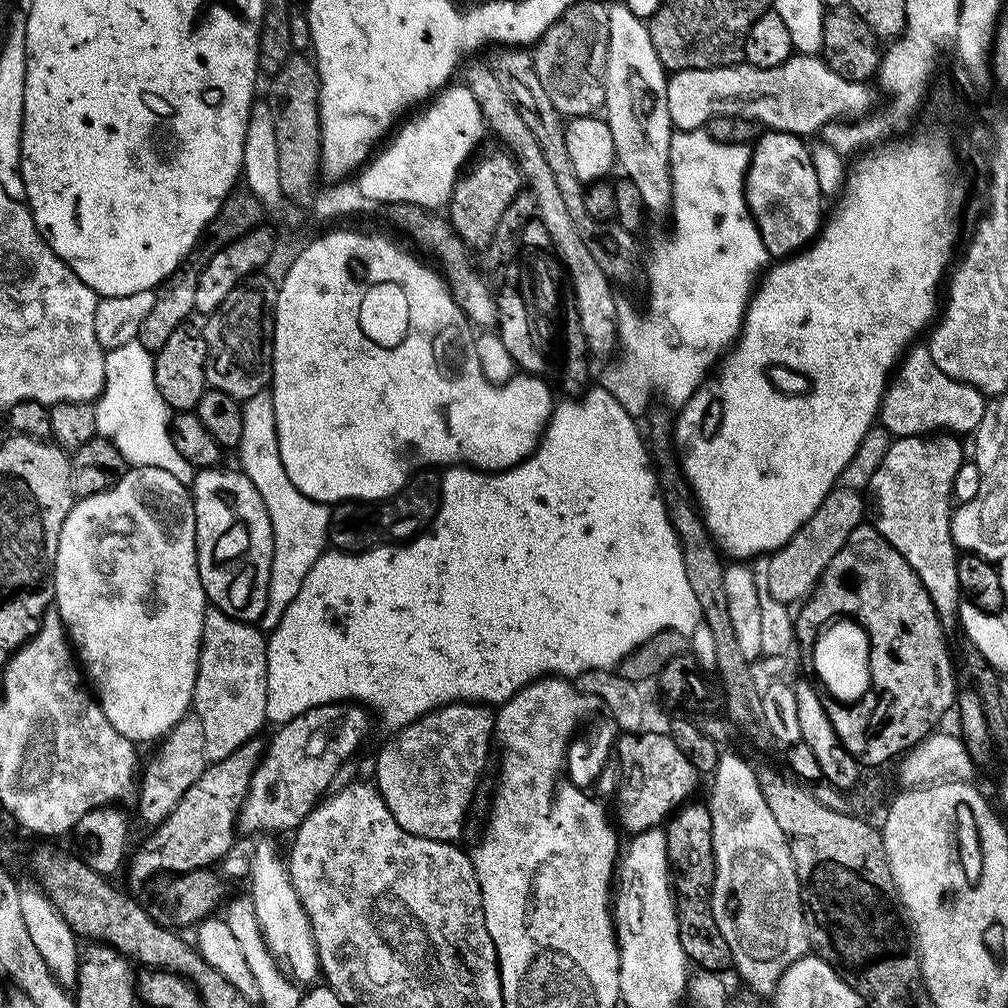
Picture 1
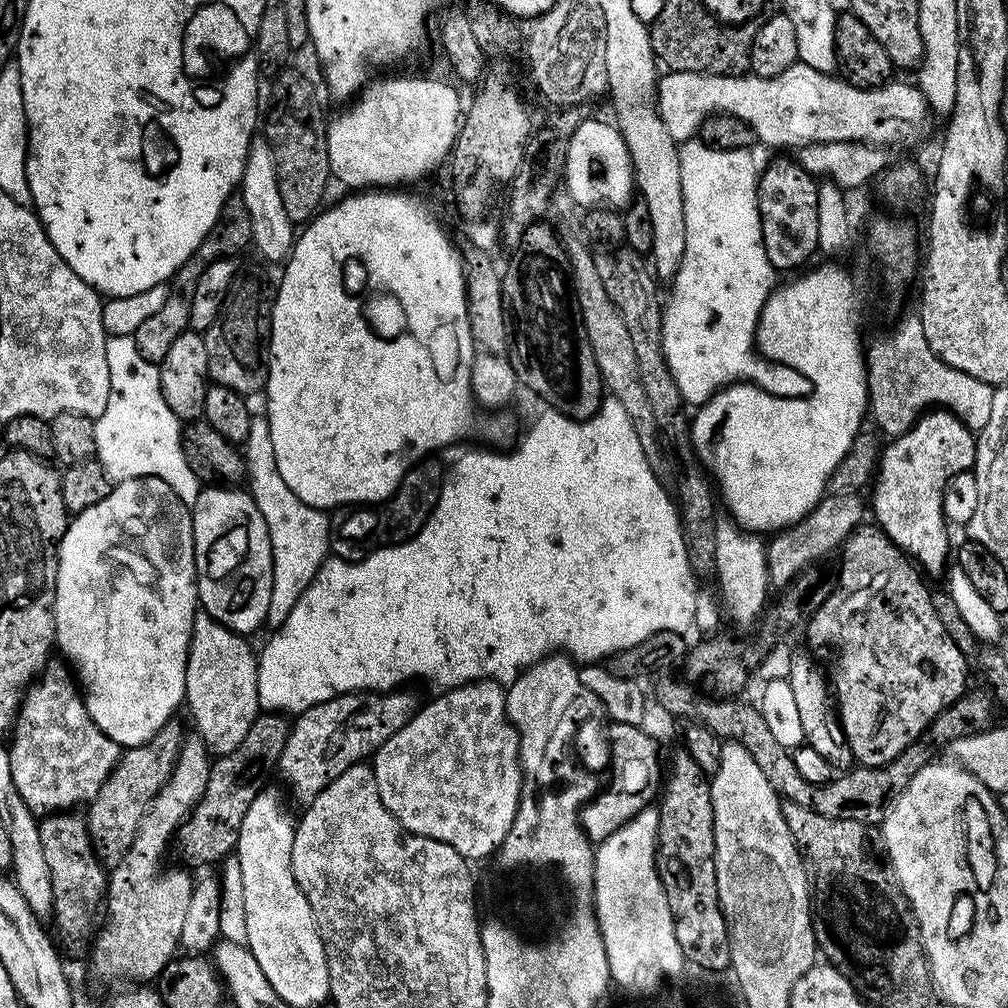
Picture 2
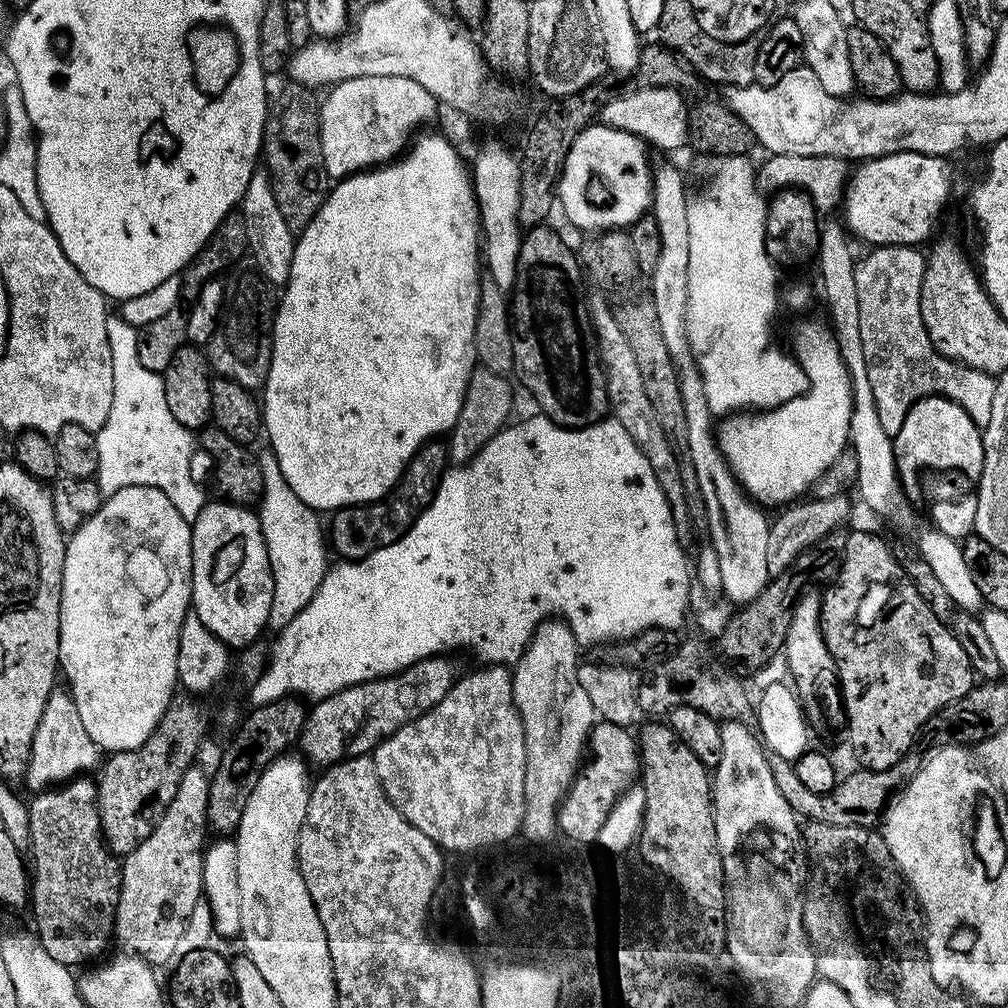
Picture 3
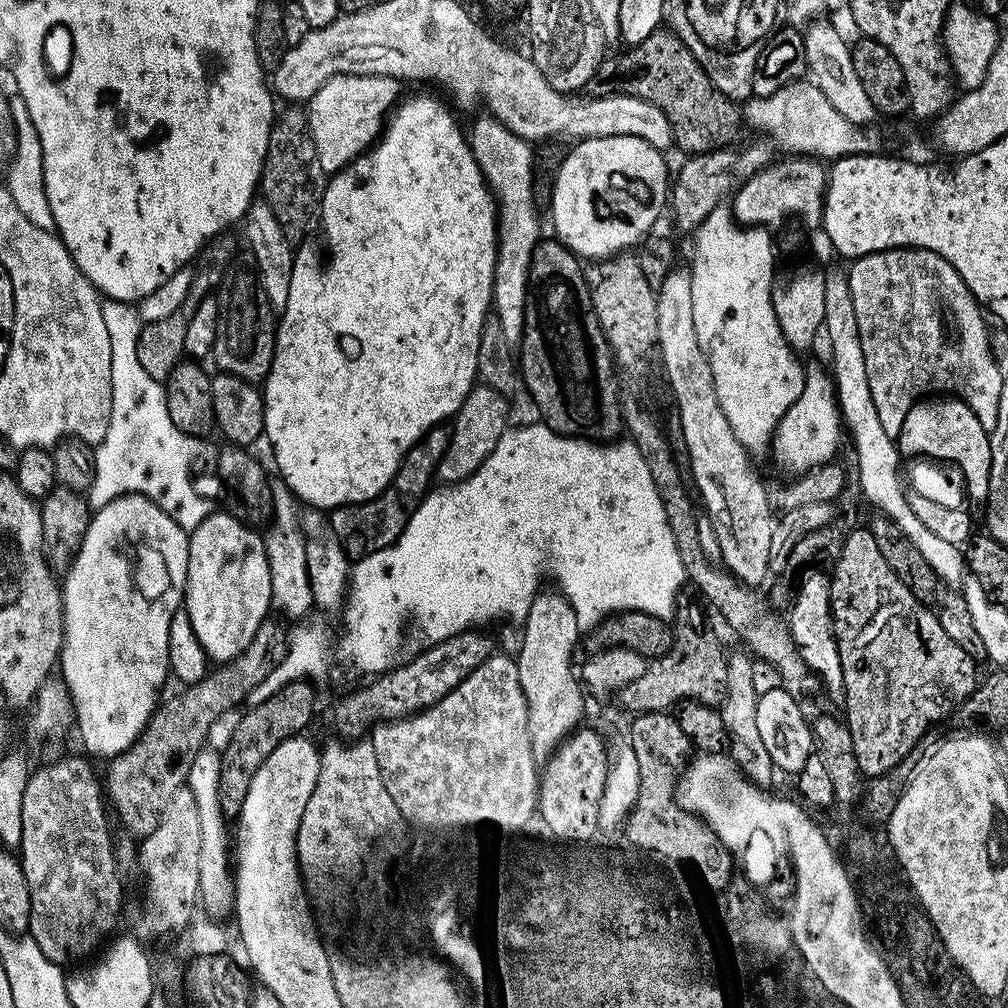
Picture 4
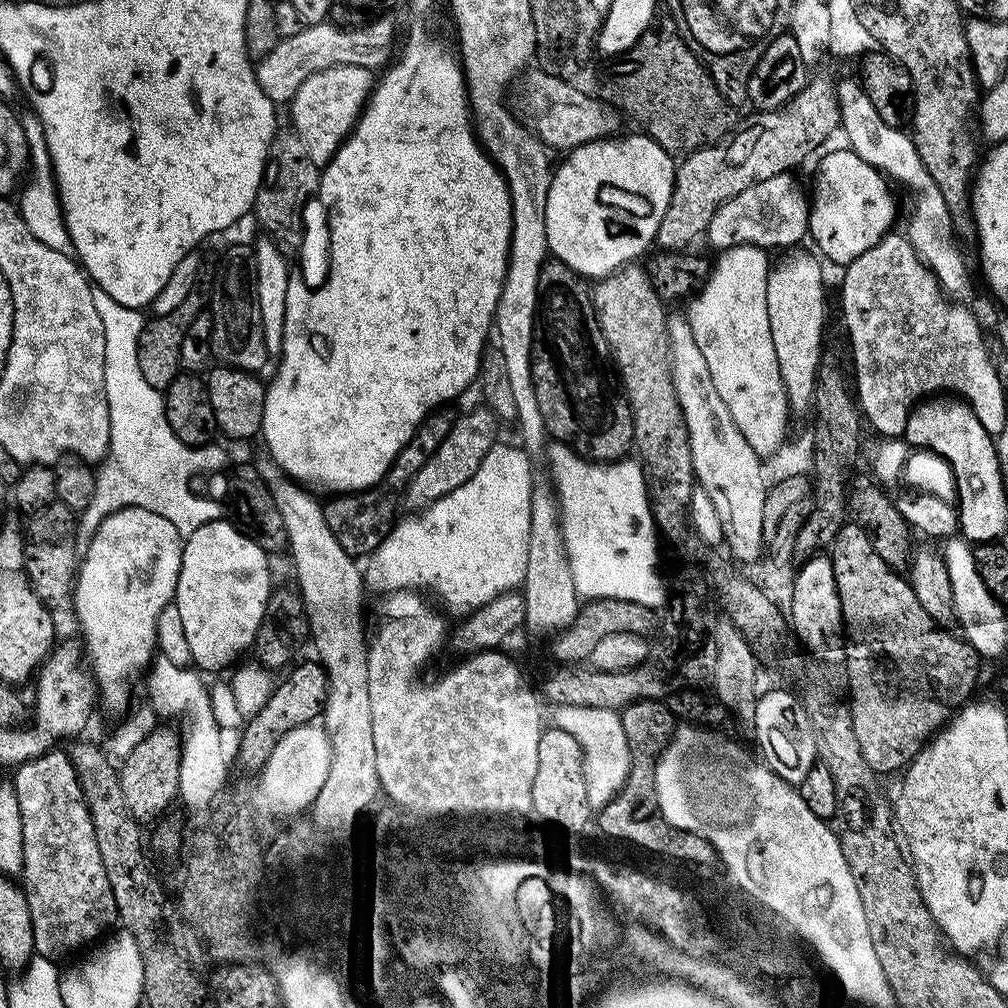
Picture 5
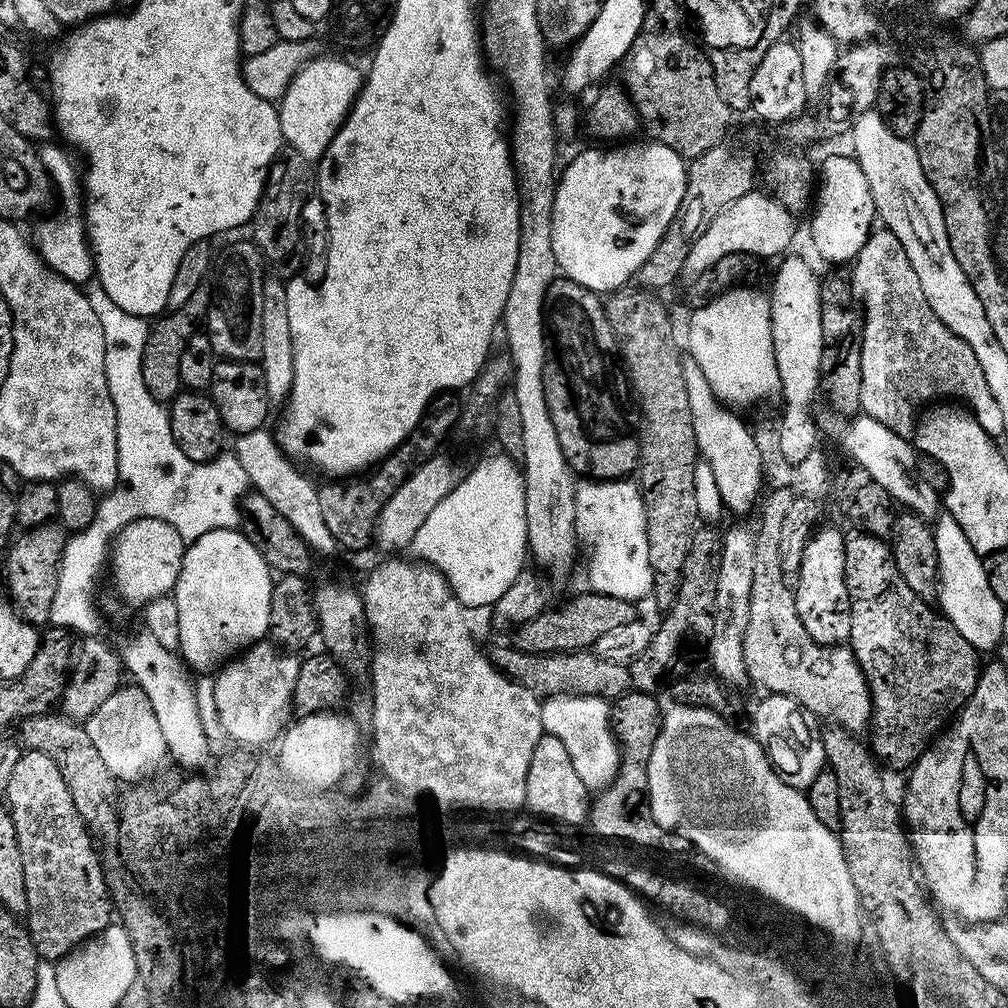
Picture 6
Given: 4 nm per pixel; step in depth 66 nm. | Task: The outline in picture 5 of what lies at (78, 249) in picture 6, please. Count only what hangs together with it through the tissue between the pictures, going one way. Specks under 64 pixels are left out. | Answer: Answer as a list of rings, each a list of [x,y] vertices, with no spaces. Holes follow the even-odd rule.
[[[31,110],[21,111],[19,118],[22,130],[26,134],[29,162],[26,183],[18,192],[18,197],[20,196],[20,200],[18,199],[20,217],[22,222],[26,222],[26,230],[30,230],[30,234],[34,234],[34,238],[38,238],[38,242],[50,246],[50,250],[58,250],[65,254],[71,253],[72,239],[66,230],[64,211],[60,205],[60,195],[56,189],[56,176],[52,173],[52,159],[50,158],[50,150],[46,146],[44,127],[36,113]]]

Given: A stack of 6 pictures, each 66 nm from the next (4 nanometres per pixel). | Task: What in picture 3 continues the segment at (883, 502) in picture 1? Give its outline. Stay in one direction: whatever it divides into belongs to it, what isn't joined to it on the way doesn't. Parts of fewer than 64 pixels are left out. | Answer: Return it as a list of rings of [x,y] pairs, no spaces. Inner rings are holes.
[[[944,396],[922,398],[906,414],[902,430],[892,437],[896,473],[900,476],[900,486],[904,495],[915,498],[920,492],[920,472],[929,468],[932,472],[961,472],[972,482],[979,481],[984,461],[984,437],[970,414],[958,406],[958,402]]]

